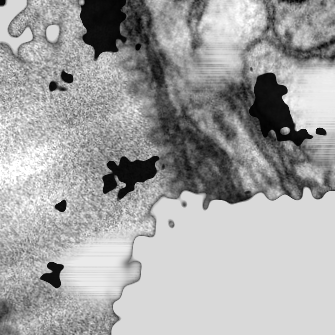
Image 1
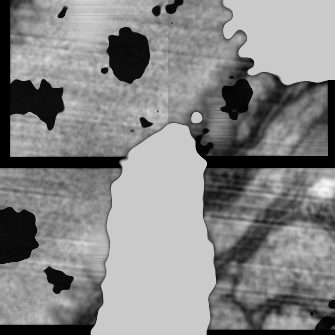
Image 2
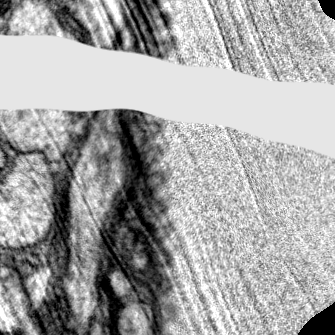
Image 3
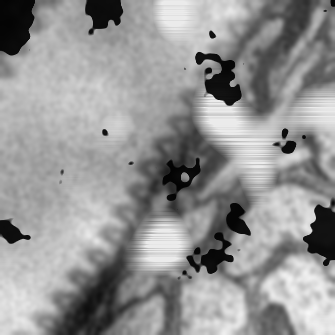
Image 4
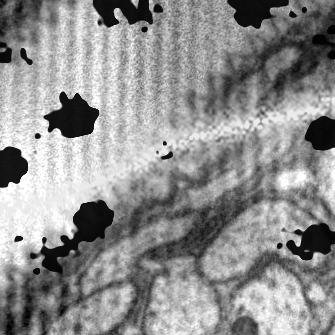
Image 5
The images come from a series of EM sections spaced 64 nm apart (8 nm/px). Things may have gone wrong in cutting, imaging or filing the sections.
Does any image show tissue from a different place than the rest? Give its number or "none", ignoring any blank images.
none

